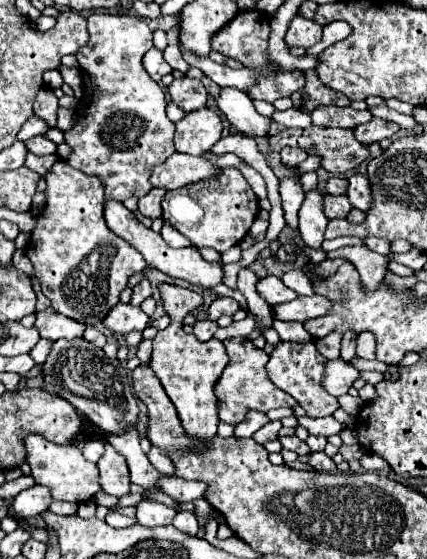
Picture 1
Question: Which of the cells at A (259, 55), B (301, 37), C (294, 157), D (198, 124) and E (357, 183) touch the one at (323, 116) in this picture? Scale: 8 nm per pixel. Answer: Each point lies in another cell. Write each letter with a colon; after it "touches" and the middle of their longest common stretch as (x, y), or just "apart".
A: apart
B: apart
C: apart
D: apart
E: apart

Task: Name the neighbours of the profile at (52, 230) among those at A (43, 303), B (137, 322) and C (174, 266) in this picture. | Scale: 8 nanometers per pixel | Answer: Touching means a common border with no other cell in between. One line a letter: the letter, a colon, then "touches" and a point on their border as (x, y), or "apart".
A: touches (42, 291)
B: touches (110, 309)
C: touches (121, 237)

